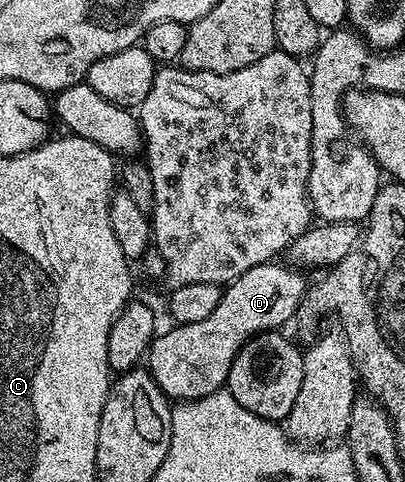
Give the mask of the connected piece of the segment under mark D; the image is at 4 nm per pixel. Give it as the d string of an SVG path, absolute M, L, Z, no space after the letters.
M283 262L253 266L253 270L245 270L241 278L223 288L223 297L213 314L201 318L201 322L175 324L167 334L156 336L145 364L168 400L200 400L220 391L226 385L233 358L237 358L245 342L262 332L282 329L282 324L296 319L299 303L309 287L309 280L303 276L300 269Z

